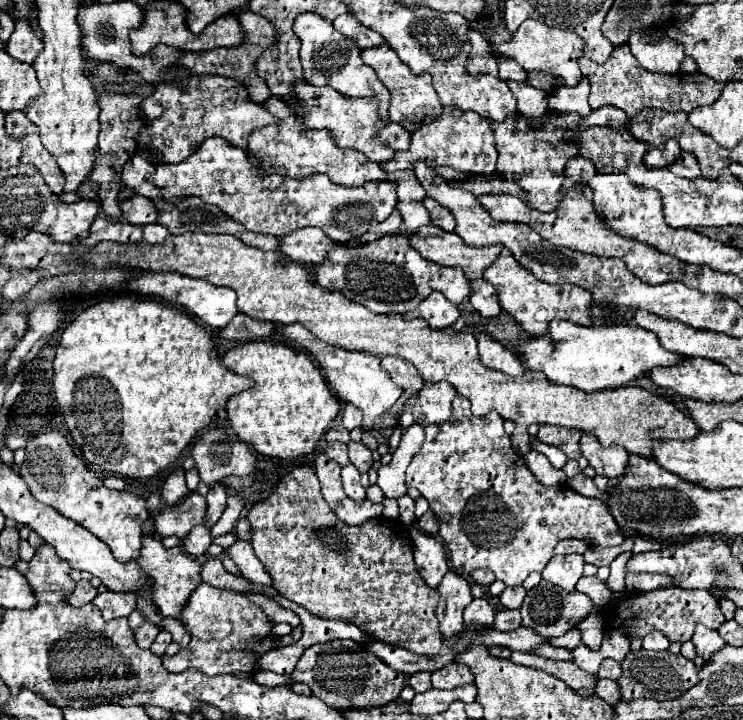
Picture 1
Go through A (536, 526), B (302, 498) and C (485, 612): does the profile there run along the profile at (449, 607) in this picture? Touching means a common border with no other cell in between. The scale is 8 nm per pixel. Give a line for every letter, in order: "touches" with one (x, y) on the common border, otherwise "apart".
A: touches (459, 573)
B: touches (436, 615)
C: touches (464, 609)

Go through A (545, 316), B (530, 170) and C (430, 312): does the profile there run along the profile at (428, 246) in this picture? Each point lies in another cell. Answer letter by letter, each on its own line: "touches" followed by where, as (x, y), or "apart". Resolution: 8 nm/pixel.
A: touches (492, 261)
B: apart
C: apart

